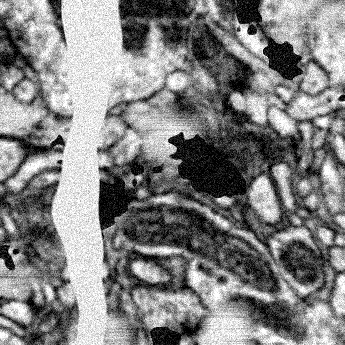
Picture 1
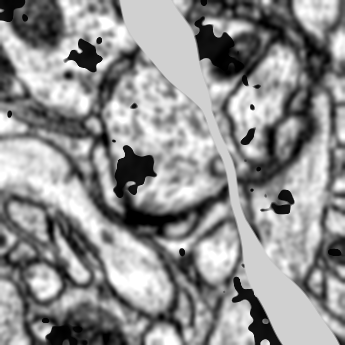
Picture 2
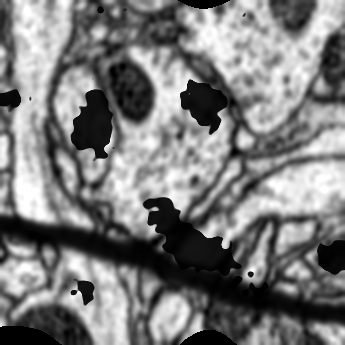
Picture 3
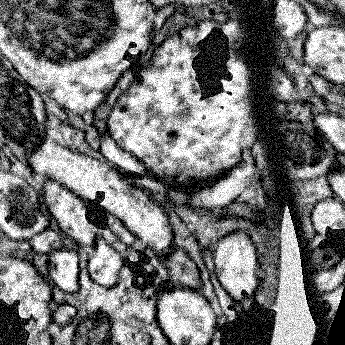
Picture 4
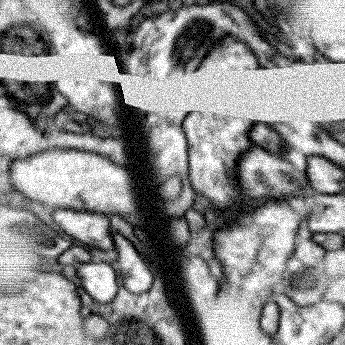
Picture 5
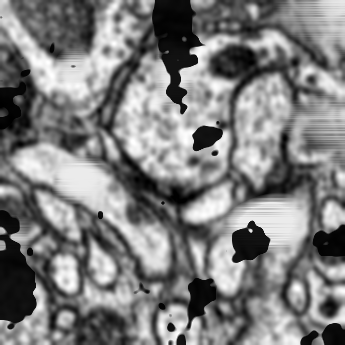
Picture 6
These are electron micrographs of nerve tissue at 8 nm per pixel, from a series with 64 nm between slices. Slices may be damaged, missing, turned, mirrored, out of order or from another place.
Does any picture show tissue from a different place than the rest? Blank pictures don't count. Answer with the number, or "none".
1

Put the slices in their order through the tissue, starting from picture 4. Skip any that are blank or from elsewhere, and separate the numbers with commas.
4, 6, 5, 2, 3

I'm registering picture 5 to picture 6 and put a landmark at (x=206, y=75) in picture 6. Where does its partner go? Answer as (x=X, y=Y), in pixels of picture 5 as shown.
(x=173, y=59)

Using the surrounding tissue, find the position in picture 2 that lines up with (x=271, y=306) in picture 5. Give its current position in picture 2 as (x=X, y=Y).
(x=314, y=272)

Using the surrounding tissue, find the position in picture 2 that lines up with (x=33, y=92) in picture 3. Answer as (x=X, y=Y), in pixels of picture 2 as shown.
(x=318, y=59)

